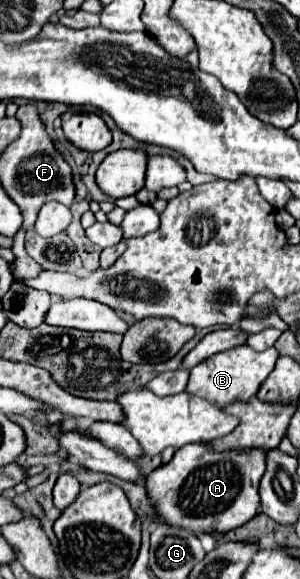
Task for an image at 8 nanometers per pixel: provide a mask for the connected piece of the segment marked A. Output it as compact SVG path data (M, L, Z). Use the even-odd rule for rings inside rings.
M193 443L189 447L181 447L175 451L173 459L147 475L147 499L153 505L155 513L163 523L173 527L189 529L193 535L213 533L223 535L231 529L241 527L249 519L257 515L259 509L259 481L265 471L265 451L263 449L247 449L247 451L225 451L215 453L205 443Z

